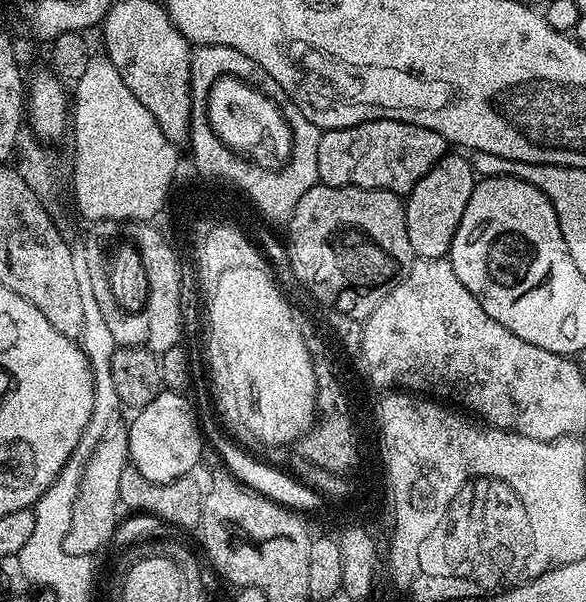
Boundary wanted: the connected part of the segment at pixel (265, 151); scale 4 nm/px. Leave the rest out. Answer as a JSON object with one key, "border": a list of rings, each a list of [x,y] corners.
{"border":[[[222,73],[206,83],[206,103],[208,103],[208,127],[214,139],[224,149],[234,149],[240,153],[252,153],[256,159],[268,163],[272,155],[282,155],[284,145],[288,145],[285,109],[280,101],[263,89],[256,81],[248,80],[239,73]]]}

